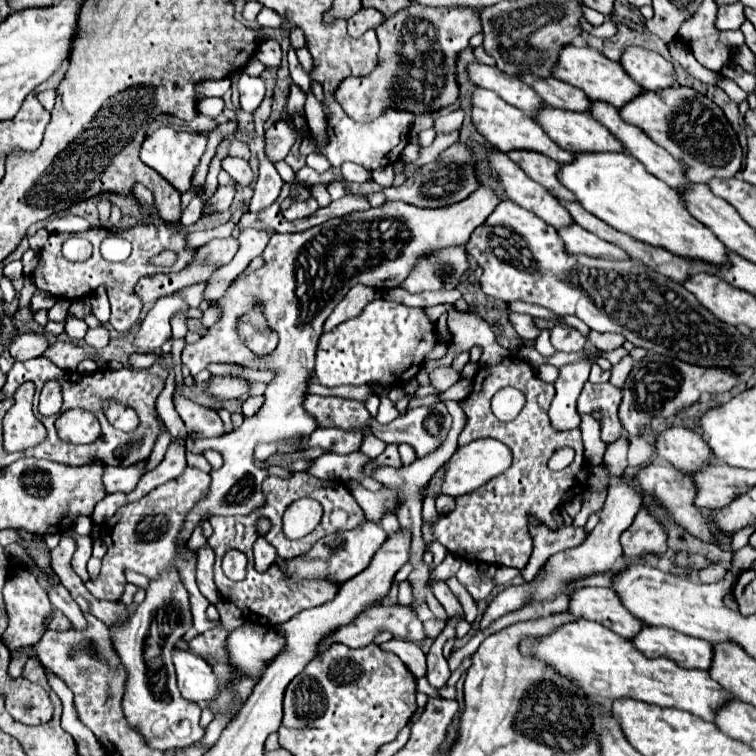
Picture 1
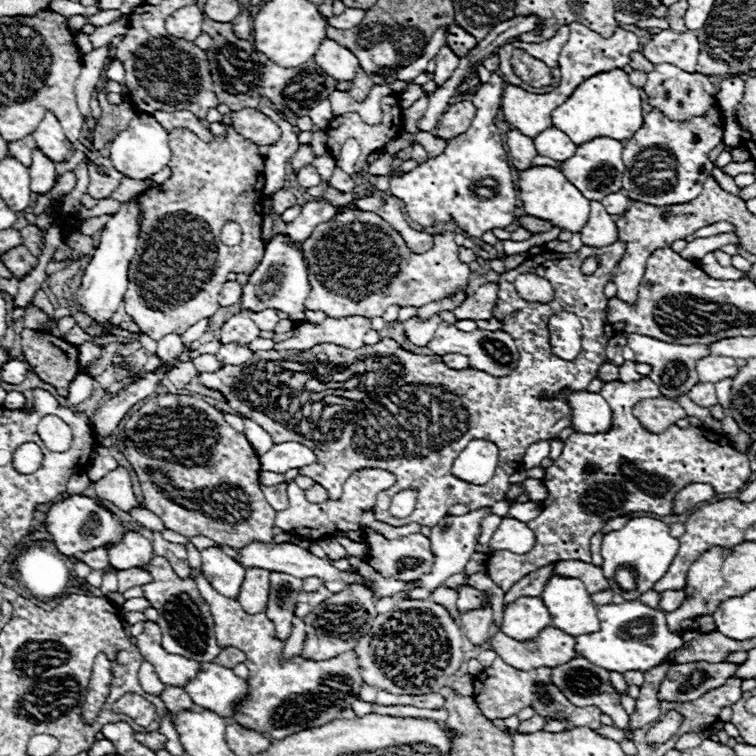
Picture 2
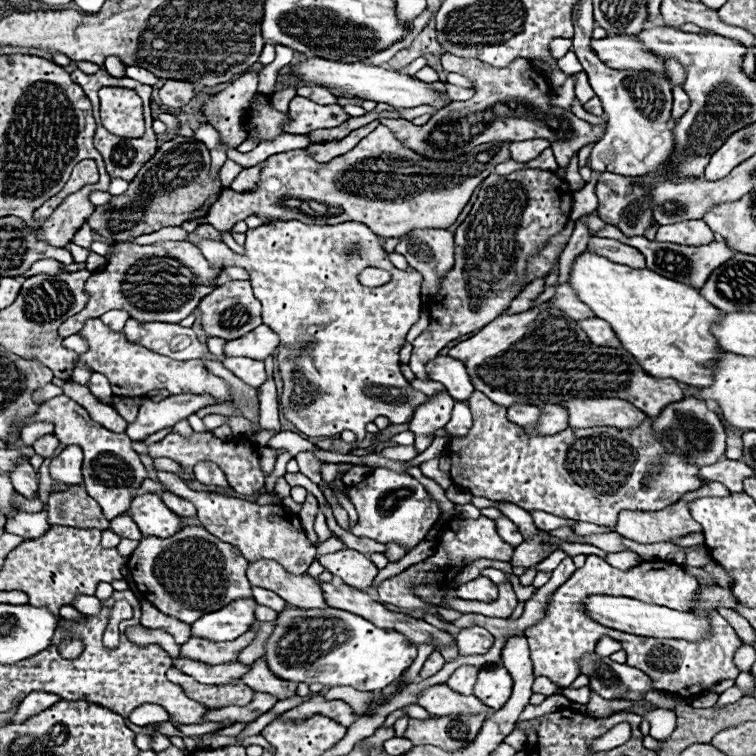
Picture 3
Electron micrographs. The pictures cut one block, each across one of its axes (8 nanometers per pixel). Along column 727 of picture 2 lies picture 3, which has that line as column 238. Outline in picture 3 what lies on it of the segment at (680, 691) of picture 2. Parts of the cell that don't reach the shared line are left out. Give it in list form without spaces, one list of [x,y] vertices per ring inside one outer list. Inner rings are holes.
[[[174,658],[174,666],[202,684],[230,684],[232,680],[240,680],[250,670],[250,666],[240,662],[210,666],[210,664],[194,664],[194,660],[182,660],[182,658]]]

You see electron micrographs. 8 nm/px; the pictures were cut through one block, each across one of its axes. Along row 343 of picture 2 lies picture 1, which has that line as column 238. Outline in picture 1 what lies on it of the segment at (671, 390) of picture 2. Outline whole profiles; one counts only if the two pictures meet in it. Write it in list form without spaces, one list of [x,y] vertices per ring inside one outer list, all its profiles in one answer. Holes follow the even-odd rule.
[[[244,622],[228,638],[230,662],[246,676],[258,676],[262,666],[272,662],[282,648],[284,638],[280,638],[272,628],[250,622]]]

